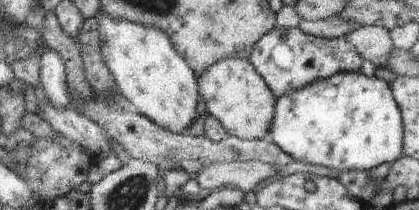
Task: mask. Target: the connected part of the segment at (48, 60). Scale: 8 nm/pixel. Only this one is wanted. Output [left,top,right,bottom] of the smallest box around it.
[40,48,71,109]

